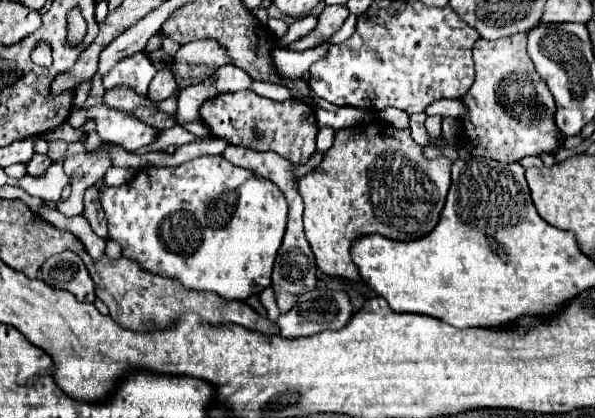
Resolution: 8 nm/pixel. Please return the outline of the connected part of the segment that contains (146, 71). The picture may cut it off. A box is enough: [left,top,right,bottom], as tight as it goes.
[103,52,157,96]

